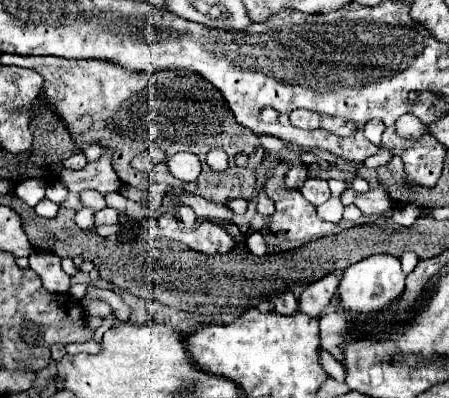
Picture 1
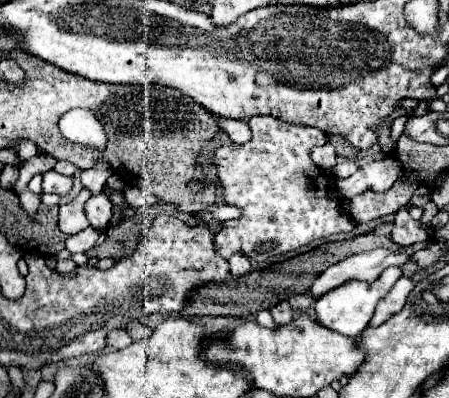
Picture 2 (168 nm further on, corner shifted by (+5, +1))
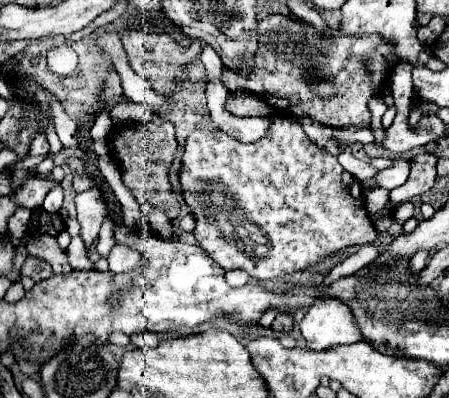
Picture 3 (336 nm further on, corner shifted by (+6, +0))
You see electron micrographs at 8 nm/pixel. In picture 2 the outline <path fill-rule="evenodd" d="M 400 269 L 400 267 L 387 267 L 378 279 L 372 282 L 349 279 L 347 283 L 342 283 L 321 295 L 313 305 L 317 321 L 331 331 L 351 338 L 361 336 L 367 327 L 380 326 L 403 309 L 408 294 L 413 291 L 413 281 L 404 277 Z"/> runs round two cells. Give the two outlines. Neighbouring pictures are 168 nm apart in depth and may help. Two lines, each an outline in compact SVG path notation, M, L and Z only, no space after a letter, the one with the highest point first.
M387 267L384 269L378 279L372 282L359 281L357 279L349 279L347 283L335 287L318 297L313 307L316 309L316 319L323 327L338 332L338 334L346 335L346 337L354 338L361 336L362 331L367 328L368 322L374 316L374 312L378 302L389 295L396 282L403 277L400 267Z
M402 277L396 282L389 295L386 295L376 306L374 316L368 322L367 327L376 328L388 318L399 313L403 309L406 298L413 291L413 281L408 277Z

